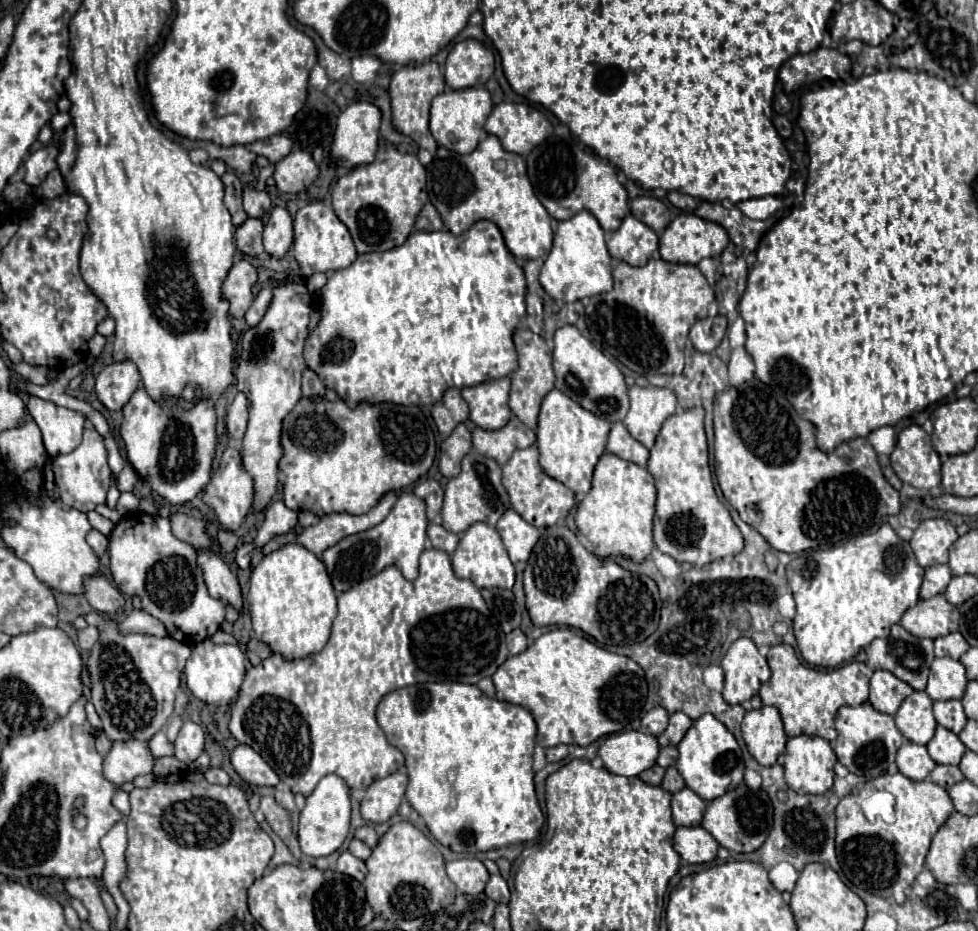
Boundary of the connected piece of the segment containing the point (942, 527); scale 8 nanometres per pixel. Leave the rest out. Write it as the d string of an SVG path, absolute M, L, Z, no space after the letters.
M942 517L924 519L910 539L916 561L922 567L948 563L948 549L958 539L954 525Z

